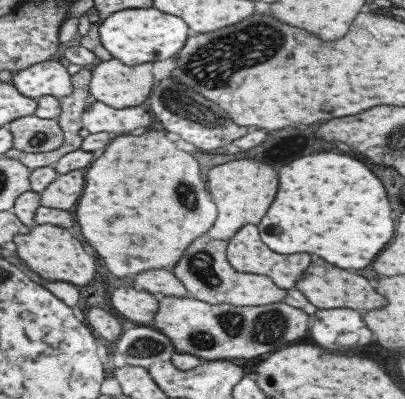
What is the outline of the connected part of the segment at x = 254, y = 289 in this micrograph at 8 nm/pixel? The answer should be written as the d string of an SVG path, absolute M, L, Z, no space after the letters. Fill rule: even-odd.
M200 235L188 244L171 274L183 285L185 297L208 304L231 304L234 306L264 306L280 302L286 290L278 288L266 276L234 271L225 258L226 242Z

